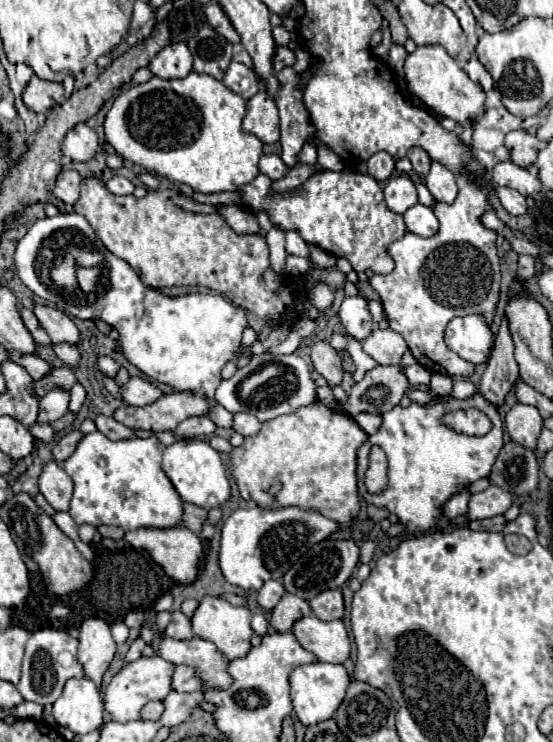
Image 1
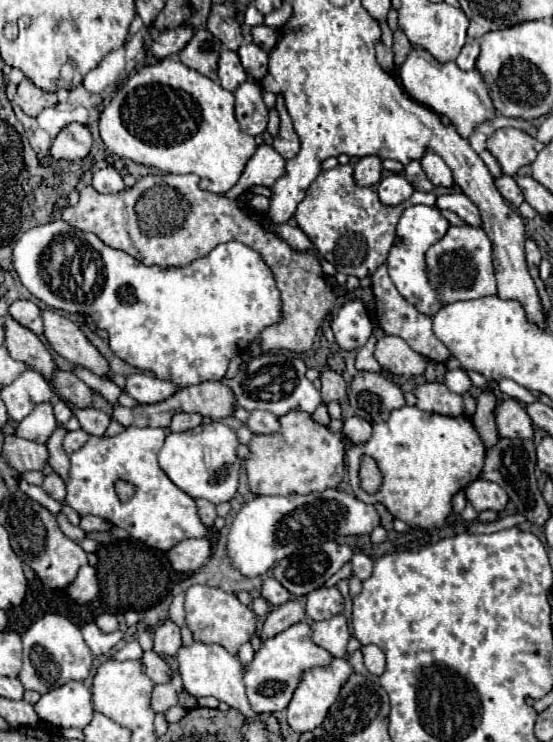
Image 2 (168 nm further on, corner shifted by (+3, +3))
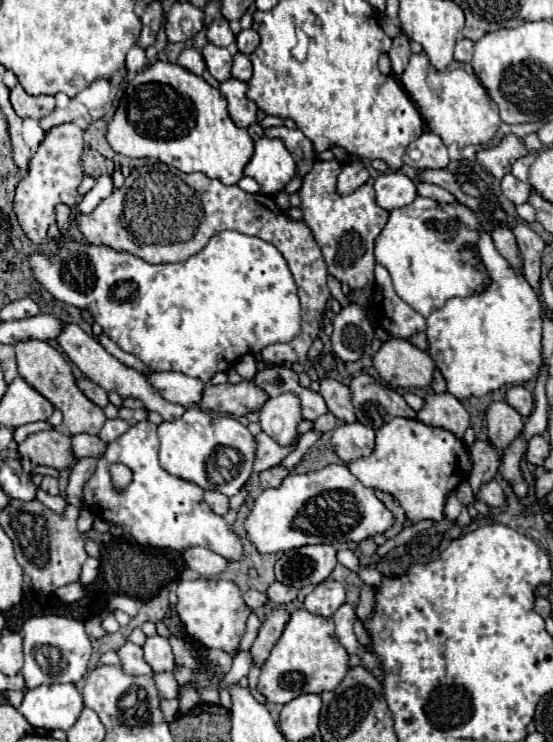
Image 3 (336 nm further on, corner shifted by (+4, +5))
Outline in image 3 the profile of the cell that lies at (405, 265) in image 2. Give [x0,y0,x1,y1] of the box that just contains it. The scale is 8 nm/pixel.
[374,197,486,317]

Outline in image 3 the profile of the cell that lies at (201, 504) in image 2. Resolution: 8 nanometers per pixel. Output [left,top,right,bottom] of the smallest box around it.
[204,491,228,515]

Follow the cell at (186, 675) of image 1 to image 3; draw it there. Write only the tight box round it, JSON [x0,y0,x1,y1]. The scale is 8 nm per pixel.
[118,641,152,675]

